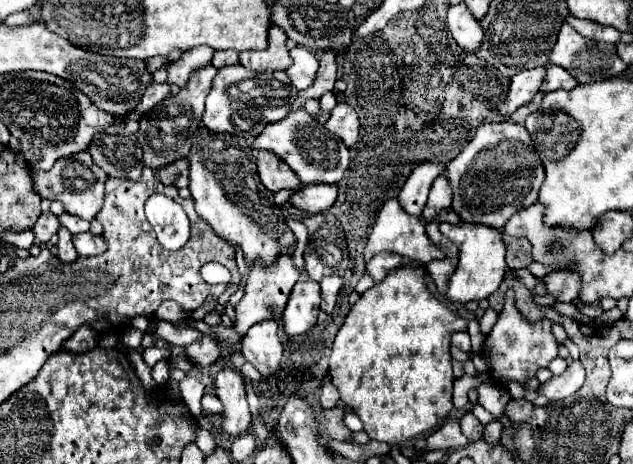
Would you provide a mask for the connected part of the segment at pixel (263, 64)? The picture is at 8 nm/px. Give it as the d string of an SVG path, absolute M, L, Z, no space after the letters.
M272 25L268 29L268 47L264 51L240 51L240 65L252 71L278 71L288 69L292 63L288 49L286 49L286 35L280 27Z

